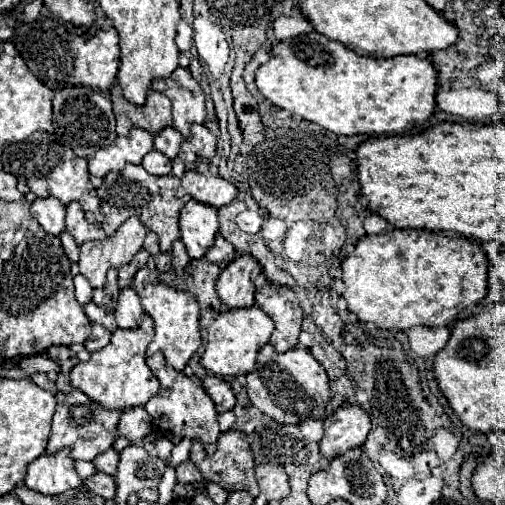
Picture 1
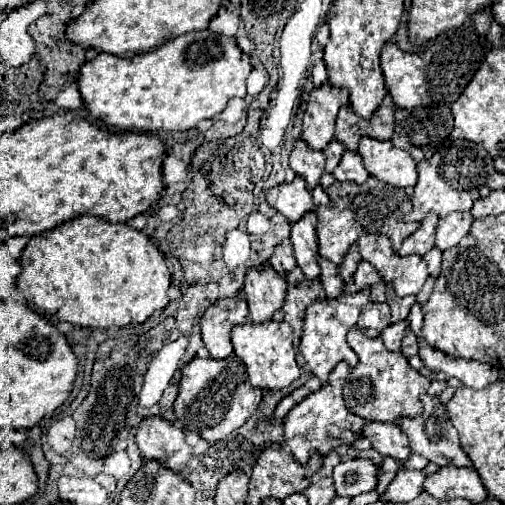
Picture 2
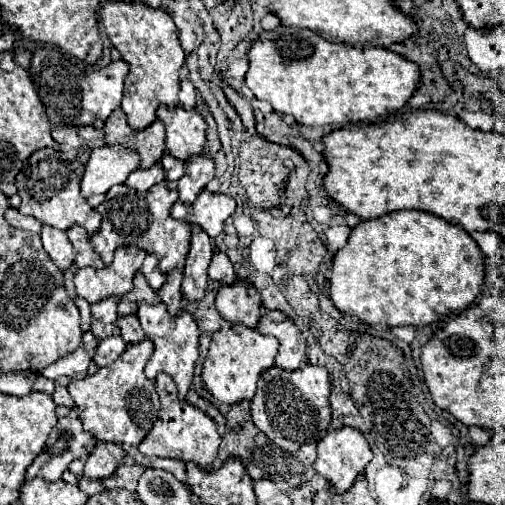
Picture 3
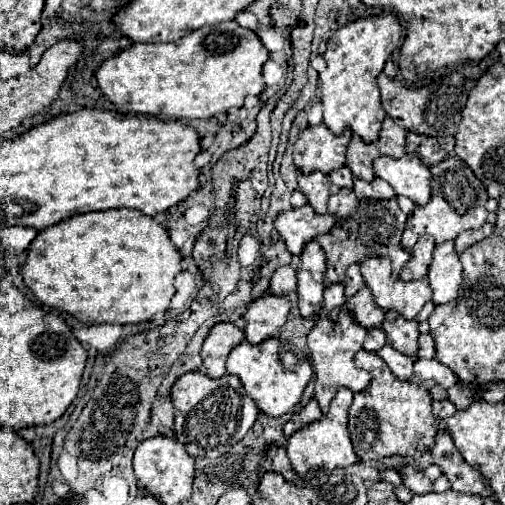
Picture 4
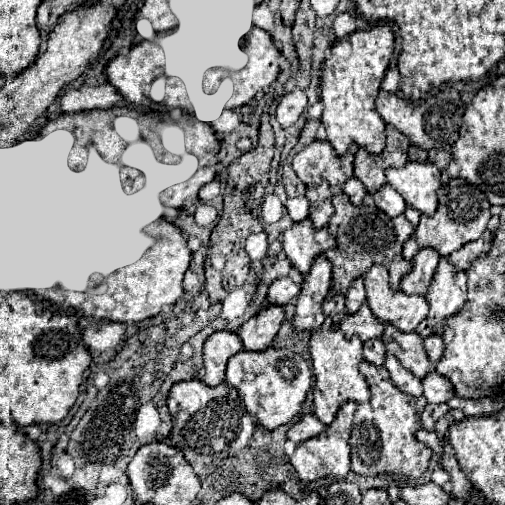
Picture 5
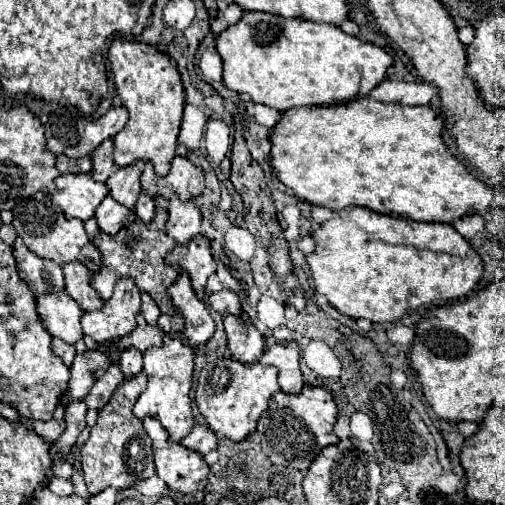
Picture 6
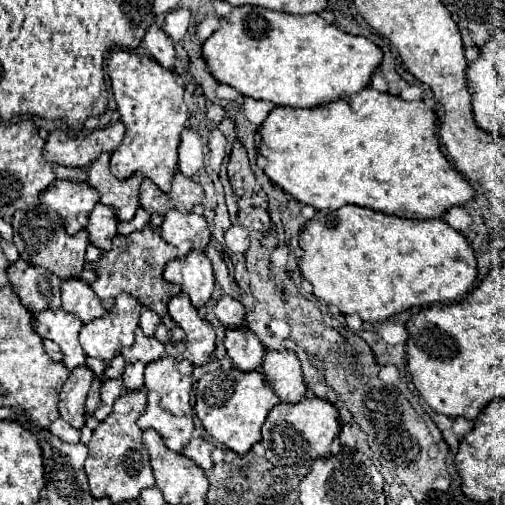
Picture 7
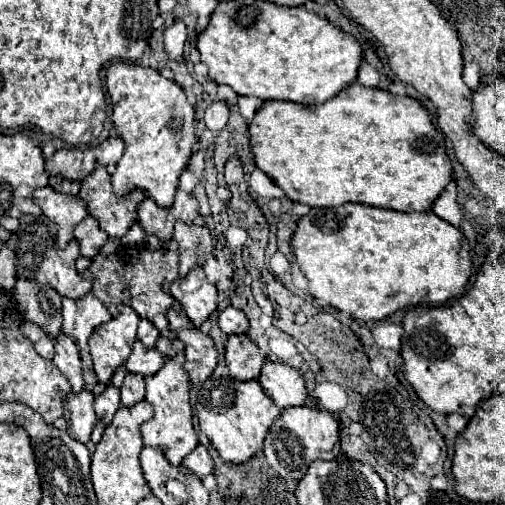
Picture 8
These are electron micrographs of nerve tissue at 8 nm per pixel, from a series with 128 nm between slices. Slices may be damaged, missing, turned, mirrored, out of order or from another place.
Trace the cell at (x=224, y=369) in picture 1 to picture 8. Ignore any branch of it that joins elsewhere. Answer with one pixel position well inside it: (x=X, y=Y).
(x=235, y=415)

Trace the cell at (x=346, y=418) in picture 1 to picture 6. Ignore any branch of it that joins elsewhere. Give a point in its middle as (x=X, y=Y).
(x=342, y=485)

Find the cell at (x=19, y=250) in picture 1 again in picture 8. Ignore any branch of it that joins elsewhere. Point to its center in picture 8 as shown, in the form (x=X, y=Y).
(x=7, y=366)

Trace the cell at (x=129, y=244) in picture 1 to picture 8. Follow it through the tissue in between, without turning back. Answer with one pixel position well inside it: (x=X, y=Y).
(x=112, y=343)

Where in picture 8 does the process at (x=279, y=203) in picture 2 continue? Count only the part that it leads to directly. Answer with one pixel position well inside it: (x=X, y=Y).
(x=199, y=298)

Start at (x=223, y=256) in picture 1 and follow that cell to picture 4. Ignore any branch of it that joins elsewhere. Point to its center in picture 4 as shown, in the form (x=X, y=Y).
(x=282, y=282)

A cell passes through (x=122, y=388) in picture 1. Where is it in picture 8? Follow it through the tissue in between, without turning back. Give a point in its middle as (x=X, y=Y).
(x=117, y=476)

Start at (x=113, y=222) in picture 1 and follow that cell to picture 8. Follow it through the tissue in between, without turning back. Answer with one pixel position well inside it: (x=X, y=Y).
(x=133, y=278)

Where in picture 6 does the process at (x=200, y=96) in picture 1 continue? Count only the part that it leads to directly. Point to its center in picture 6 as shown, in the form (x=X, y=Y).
(x=187, y=180)

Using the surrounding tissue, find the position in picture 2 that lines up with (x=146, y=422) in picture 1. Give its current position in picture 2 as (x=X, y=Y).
(x=358, y=422)

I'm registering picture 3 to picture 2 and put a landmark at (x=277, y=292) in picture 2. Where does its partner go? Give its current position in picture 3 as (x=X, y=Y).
(x=227, y=292)

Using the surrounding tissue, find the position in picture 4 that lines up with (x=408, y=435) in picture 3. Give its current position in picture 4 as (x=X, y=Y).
(x=96, y=435)

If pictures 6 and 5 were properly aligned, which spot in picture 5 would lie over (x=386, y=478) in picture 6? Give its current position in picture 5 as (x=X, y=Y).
(x=118, y=478)

